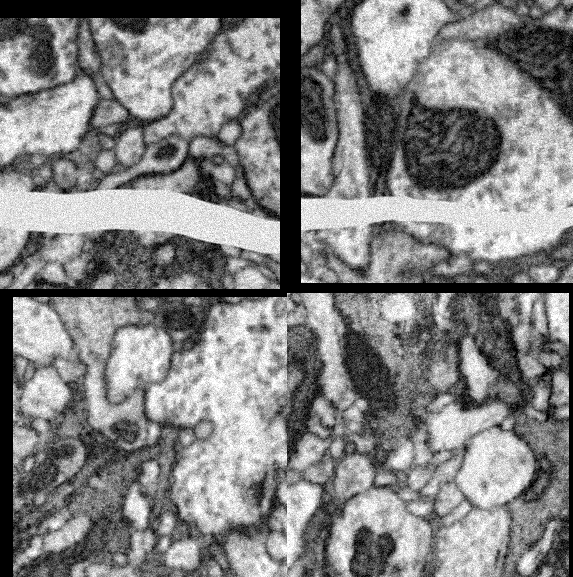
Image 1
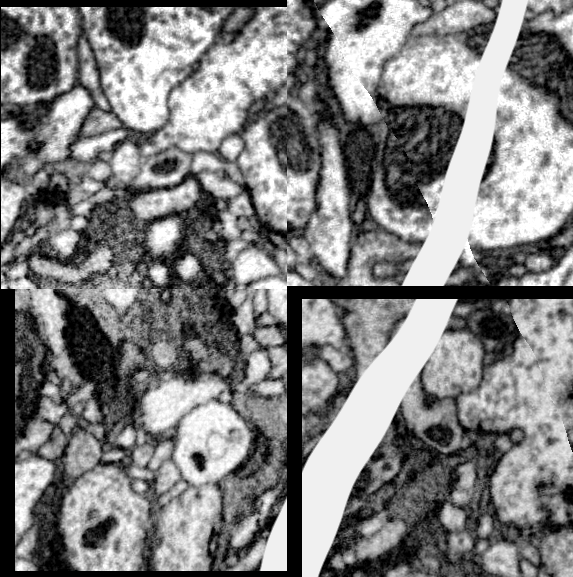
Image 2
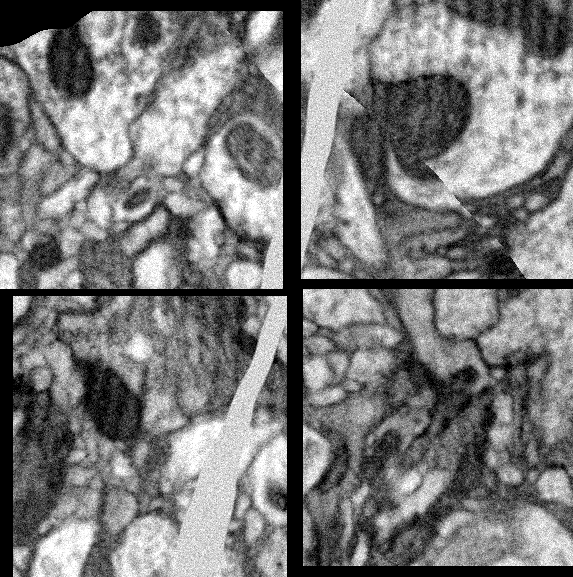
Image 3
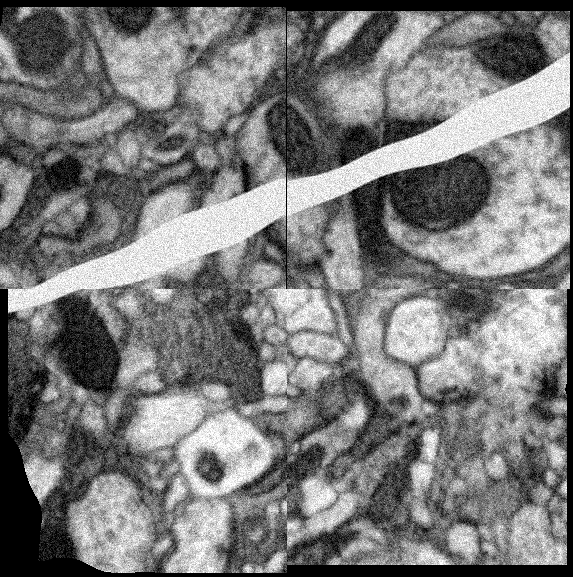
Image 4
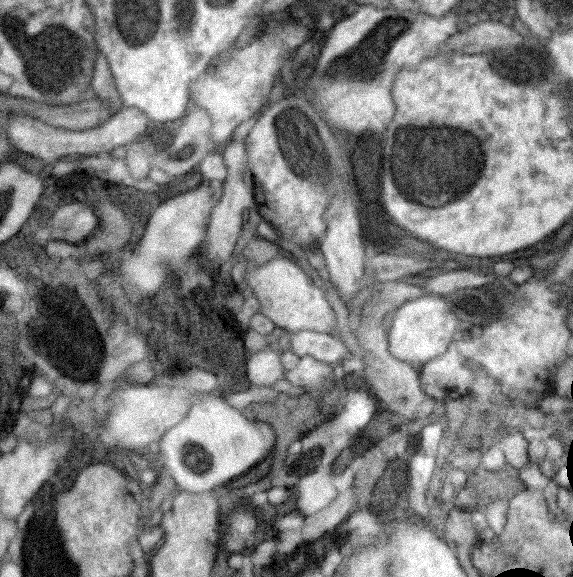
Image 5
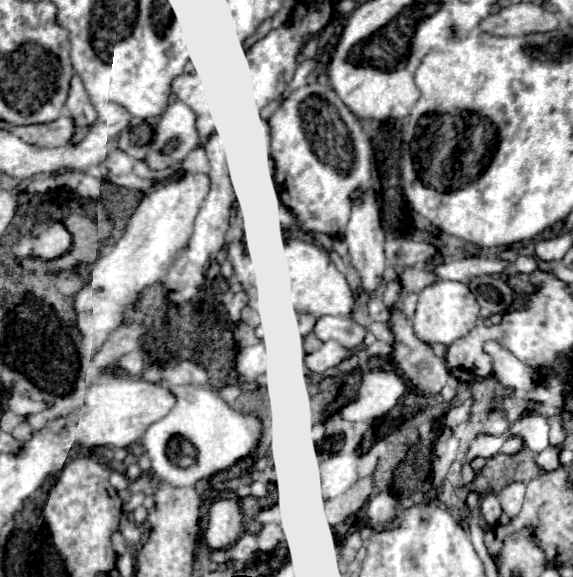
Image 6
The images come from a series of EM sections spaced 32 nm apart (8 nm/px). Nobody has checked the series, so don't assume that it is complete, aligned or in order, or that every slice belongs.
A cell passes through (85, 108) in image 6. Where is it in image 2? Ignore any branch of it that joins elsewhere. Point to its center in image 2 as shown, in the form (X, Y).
(88, 71)

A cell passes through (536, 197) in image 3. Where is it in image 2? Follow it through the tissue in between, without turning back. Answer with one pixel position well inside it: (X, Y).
(536, 262)

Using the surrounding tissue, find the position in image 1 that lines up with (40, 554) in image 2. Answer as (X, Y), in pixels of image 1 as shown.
(311, 576)

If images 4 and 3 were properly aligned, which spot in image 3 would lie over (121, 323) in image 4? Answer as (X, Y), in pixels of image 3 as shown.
(136, 369)

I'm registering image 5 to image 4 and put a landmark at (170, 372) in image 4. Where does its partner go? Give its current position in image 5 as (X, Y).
(157, 362)

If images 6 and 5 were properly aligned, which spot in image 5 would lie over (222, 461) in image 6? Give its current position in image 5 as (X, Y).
(237, 467)

